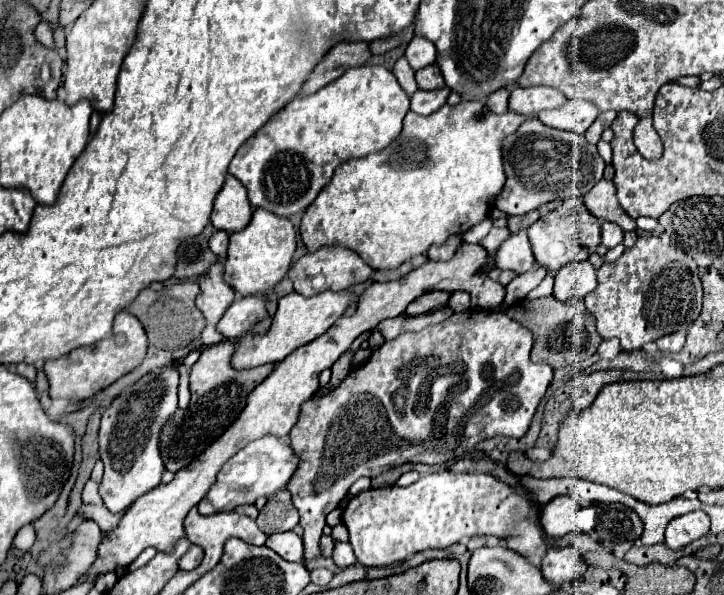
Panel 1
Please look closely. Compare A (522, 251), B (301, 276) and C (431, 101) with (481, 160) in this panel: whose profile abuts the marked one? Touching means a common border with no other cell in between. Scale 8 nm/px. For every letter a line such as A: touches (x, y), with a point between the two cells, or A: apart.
A: apart
B: touches (347, 249)
C: touches (429, 114)

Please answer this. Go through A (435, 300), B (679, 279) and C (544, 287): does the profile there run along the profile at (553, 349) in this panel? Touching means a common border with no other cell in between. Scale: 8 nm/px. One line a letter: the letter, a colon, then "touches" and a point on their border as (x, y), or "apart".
A: apart
B: touches (596, 324)
C: touches (537, 298)

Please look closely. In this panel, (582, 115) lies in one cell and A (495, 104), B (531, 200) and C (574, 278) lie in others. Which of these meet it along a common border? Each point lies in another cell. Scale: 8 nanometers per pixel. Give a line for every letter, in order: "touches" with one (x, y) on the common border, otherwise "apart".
A: apart
B: touches (558, 129)
C: apart

